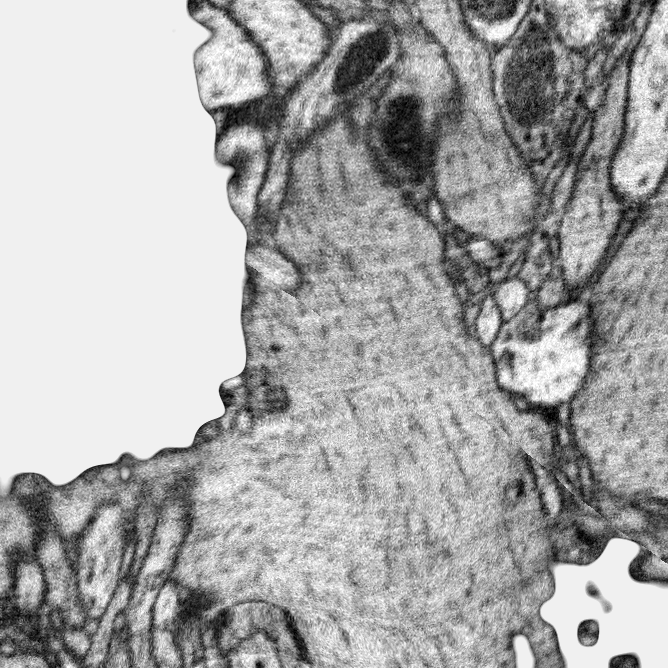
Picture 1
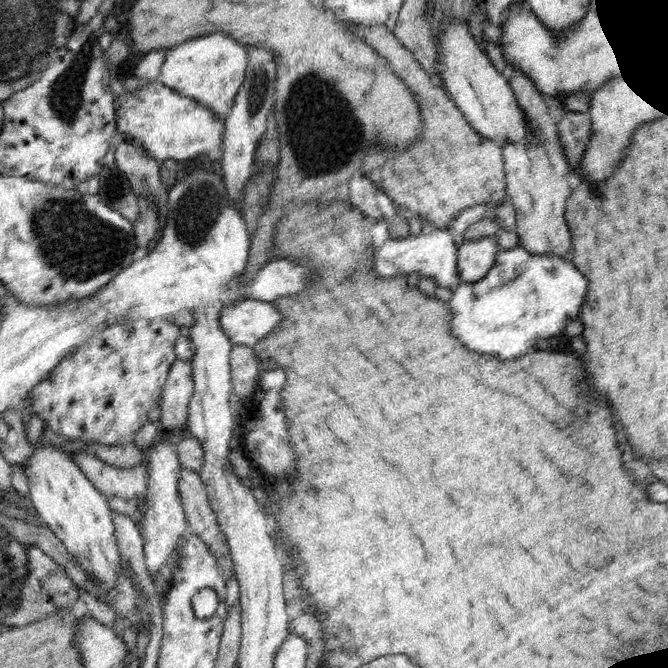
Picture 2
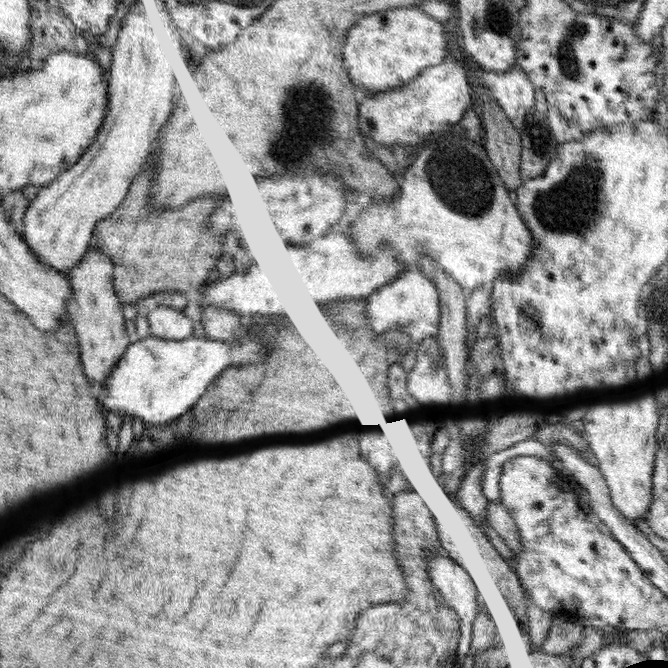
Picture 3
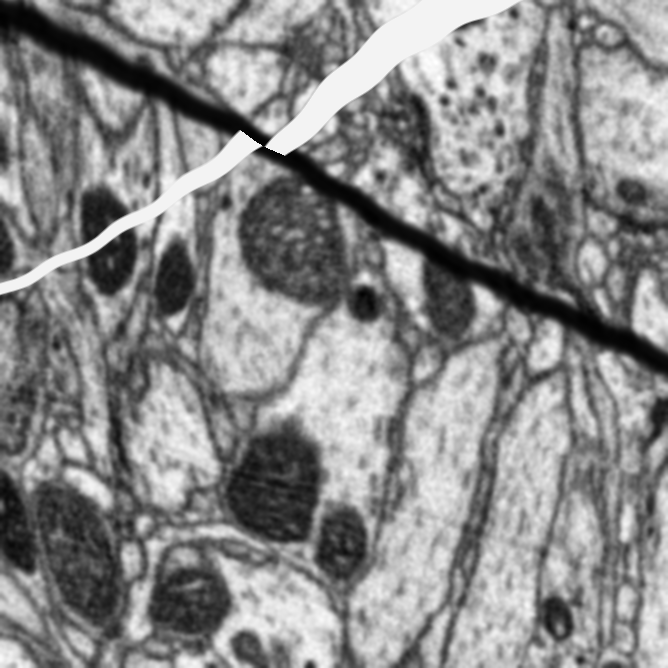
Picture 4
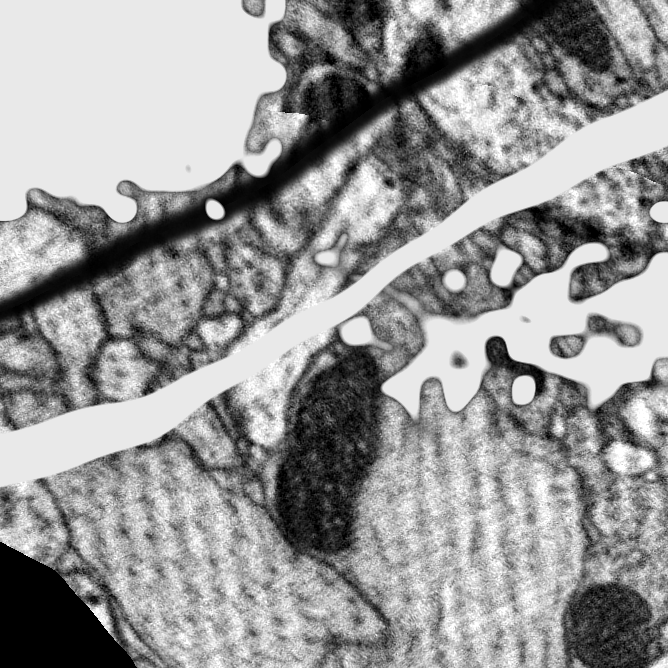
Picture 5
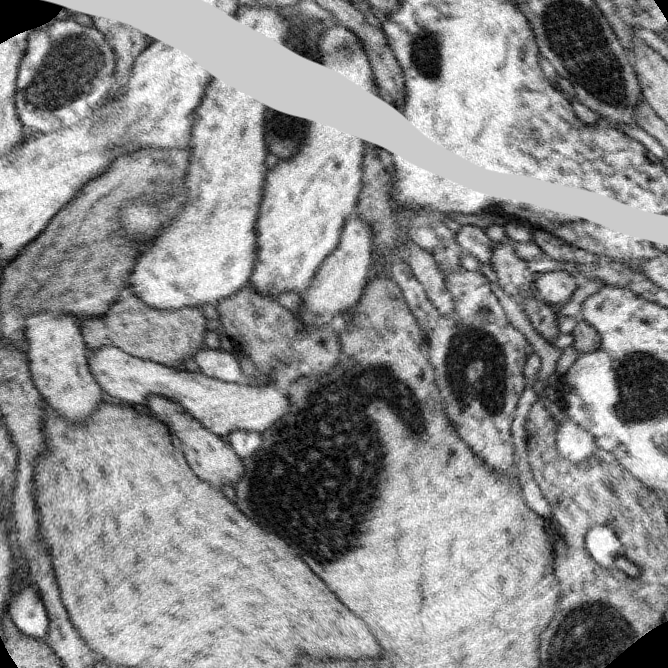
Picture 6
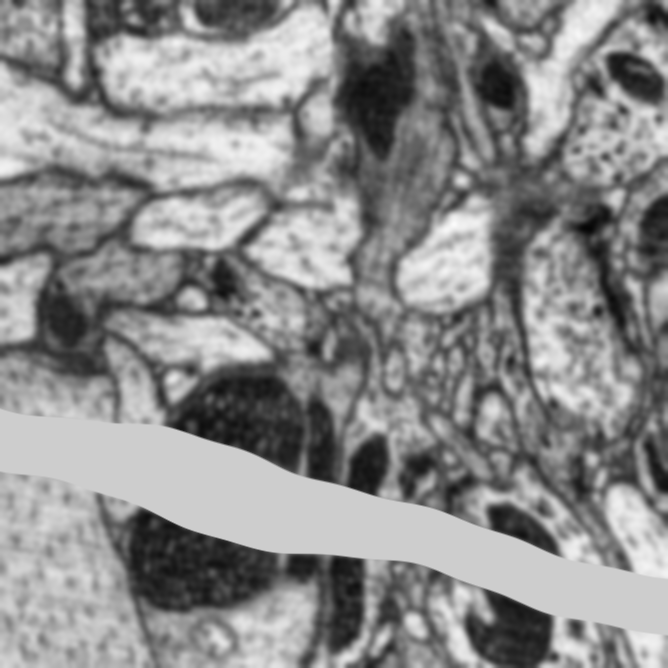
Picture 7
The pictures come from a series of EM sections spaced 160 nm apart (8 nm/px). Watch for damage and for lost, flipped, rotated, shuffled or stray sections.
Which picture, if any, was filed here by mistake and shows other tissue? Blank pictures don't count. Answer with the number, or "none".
4

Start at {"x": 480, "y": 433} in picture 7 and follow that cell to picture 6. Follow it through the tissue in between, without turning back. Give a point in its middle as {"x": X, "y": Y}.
{"x": 556, "y": 287}

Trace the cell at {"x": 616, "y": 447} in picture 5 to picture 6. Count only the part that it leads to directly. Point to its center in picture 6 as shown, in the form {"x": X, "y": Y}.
{"x": 573, "y": 442}

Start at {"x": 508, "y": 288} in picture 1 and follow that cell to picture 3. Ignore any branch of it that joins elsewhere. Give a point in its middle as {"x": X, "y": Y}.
{"x": 164, "y": 322}

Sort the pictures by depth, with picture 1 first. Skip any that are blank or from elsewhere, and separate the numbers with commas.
1, 2, 3, 5, 6, 7

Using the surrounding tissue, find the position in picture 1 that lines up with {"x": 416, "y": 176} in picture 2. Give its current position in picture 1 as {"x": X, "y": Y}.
{"x": 482, "y": 212}

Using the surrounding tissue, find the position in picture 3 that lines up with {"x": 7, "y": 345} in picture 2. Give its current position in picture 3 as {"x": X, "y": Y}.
{"x": 665, "y": 297}

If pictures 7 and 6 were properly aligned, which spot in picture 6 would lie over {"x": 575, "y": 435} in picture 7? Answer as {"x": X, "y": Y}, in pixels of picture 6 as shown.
{"x": 644, "y": 261}

